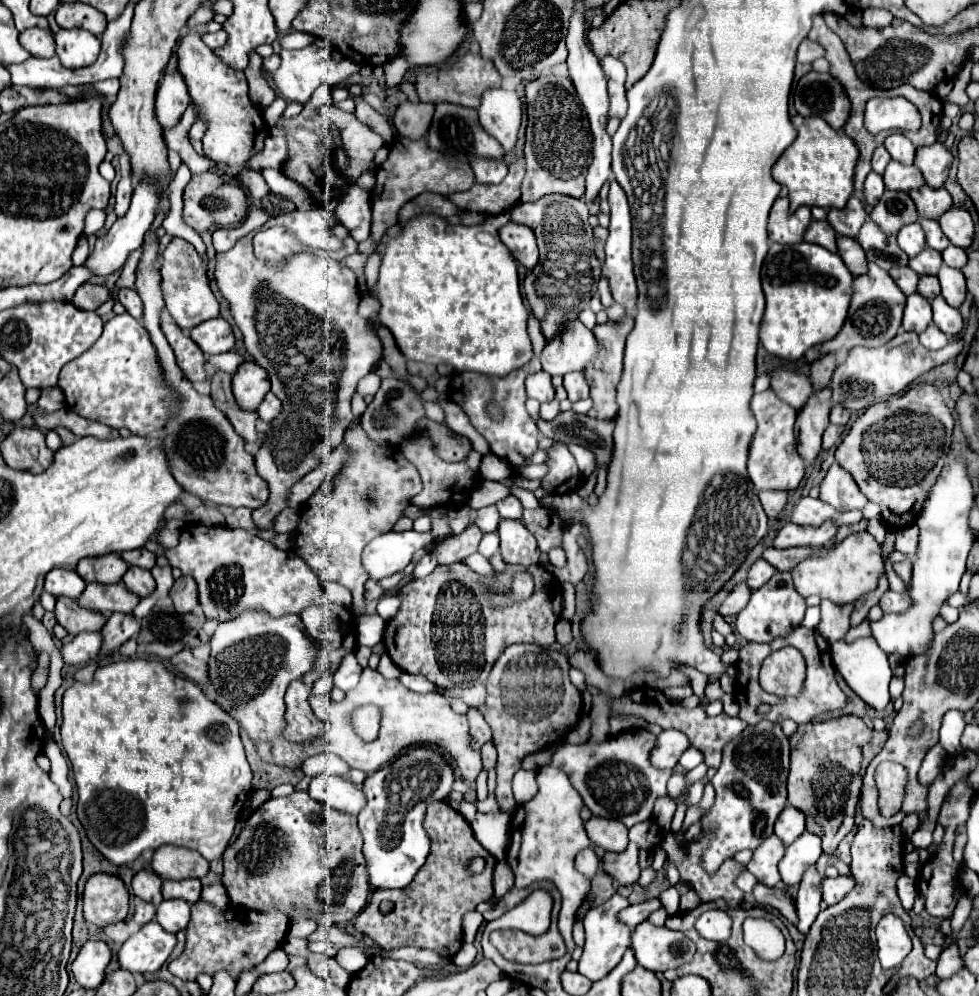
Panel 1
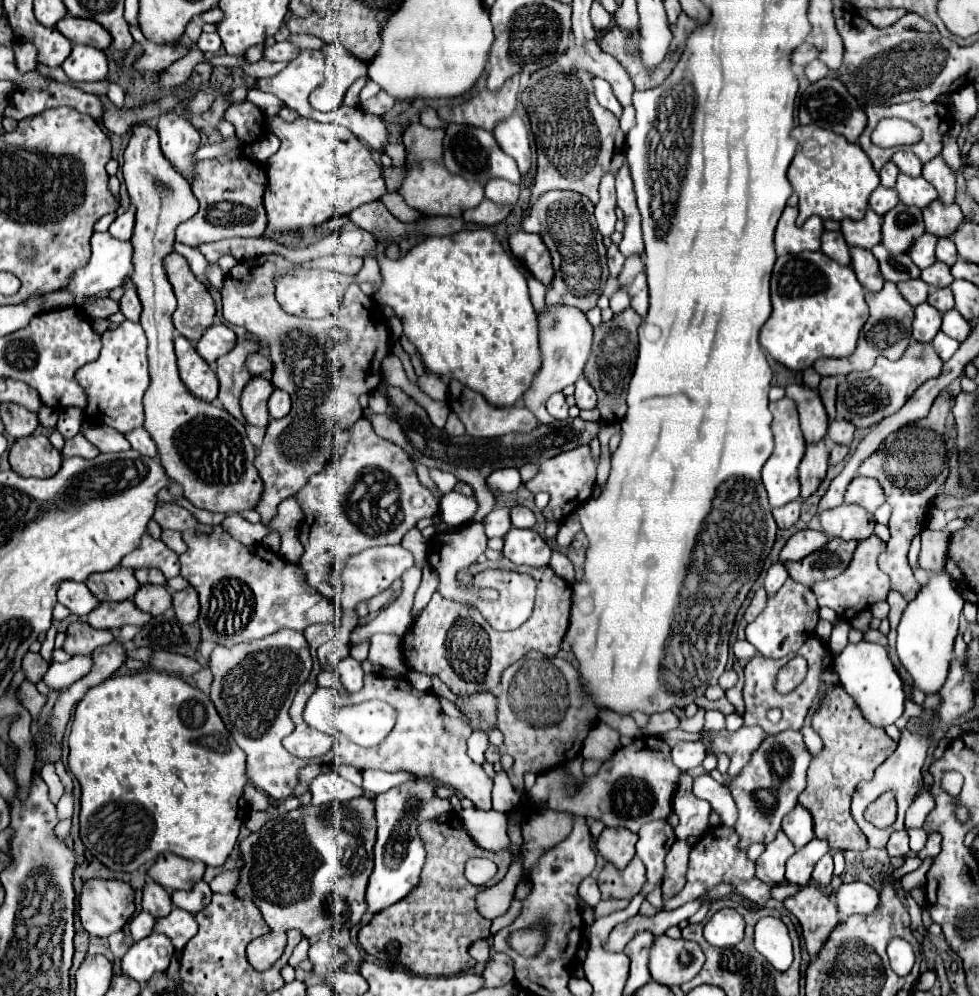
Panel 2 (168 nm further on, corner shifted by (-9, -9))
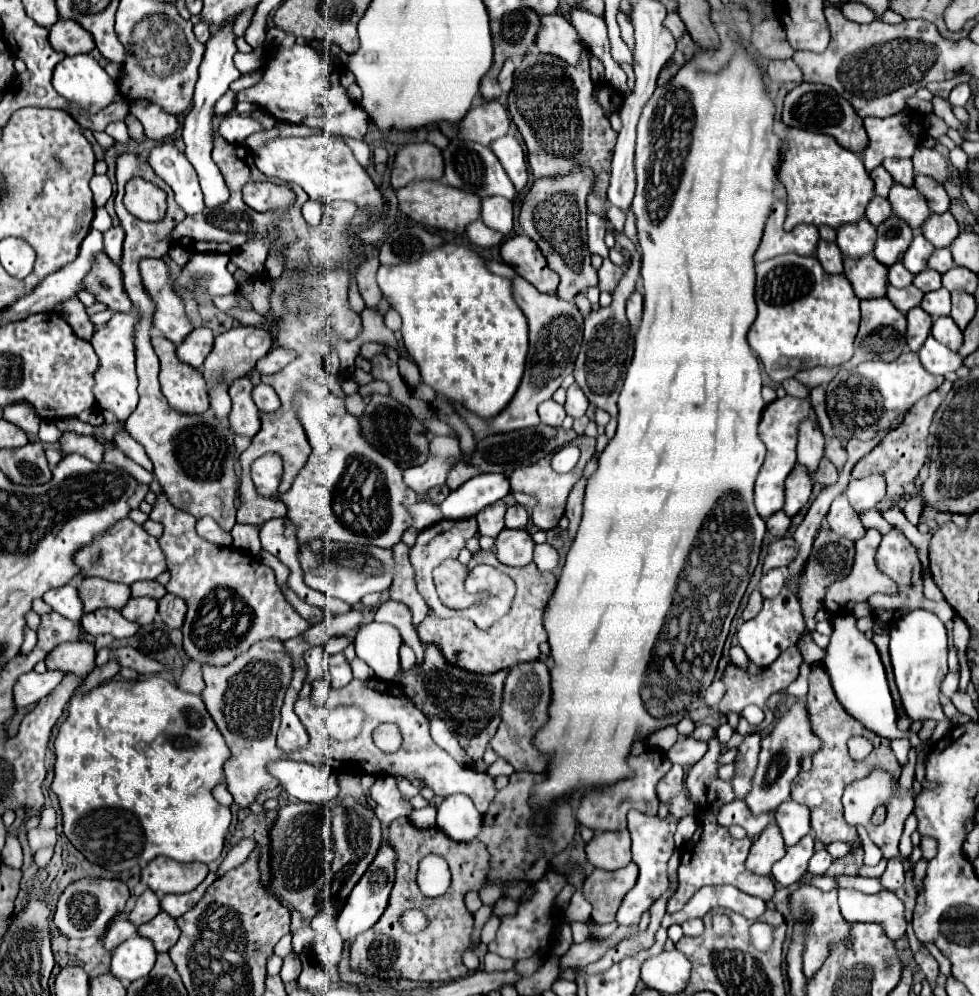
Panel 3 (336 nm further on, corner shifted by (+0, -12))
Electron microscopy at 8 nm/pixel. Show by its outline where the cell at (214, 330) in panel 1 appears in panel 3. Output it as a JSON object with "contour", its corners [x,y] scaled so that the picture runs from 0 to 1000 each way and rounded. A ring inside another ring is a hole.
{"contour":[[[198,329],[194,333],[194,337],[182,347],[180,355],[186,363],[198,367],[198,369],[206,369],[208,361],[212,359],[212,355],[217,353],[219,347],[219,335],[215,329]]]}

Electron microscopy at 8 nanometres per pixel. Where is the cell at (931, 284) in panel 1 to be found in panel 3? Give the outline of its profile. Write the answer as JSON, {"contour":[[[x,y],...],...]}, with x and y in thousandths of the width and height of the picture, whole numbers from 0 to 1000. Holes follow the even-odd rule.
{"contour":[[[960,289],[960,291],[944,295],[942,311],[946,311],[952,319],[968,317],[970,315],[970,293],[966,289]]]}

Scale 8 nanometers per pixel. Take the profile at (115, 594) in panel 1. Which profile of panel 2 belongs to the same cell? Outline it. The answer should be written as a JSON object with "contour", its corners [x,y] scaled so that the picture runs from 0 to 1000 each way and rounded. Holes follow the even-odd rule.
{"contour":[[[134,601],[122,603],[122,605],[101,605],[91,617],[89,623],[95,632],[124,632],[126,628],[138,628],[146,630],[152,626],[154,617],[146,615],[138,609]]]}

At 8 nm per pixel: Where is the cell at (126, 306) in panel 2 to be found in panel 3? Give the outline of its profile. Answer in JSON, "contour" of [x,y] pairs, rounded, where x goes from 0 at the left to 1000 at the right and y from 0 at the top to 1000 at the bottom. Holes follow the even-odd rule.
{"contour":[[[100,255],[100,263],[96,263],[96,271],[92,271],[88,281],[88,291],[96,295],[96,299],[108,305],[114,313],[133,313],[135,303],[127,293],[125,273],[108,255]]]}

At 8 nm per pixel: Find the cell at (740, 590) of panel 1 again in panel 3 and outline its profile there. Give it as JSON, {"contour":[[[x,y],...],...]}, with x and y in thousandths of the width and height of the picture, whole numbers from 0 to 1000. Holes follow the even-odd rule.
{"contour":[[[770,592],[768,596],[766,596],[766,602],[764,602],[764,606],[762,606],[762,610],[760,610],[760,614],[758,614],[758,620],[760,622],[766,622],[766,620],[770,620],[774,614],[776,614],[776,610],[778,610],[778,596],[774,594],[774,592]]]}

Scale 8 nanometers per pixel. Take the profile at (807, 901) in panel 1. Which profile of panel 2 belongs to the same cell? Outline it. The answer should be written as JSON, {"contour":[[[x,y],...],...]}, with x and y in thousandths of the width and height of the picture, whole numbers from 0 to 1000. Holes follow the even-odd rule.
{"contour":[[[845,856],[841,858],[841,862],[837,862],[837,866],[832,868],[830,874],[830,883],[839,887],[839,891],[845,891],[849,887],[849,879],[851,879],[851,860]]]}

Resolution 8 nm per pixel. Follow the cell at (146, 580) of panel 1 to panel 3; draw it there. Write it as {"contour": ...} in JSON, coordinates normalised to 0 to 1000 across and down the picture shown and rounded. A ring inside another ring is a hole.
{"contour":[[[145,598],[145,600],[133,600],[131,606],[125,610],[125,618],[129,622],[141,624],[141,627],[153,627],[161,614],[161,602]]]}

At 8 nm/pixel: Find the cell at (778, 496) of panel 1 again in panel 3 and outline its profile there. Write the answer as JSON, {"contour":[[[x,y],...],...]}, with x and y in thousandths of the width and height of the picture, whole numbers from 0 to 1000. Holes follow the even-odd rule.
{"contour":[[[797,512],[797,514],[789,516],[787,520],[782,520],[782,528],[784,528],[787,536],[799,540],[799,538],[803,538],[803,532],[807,528],[807,518],[803,518],[803,514]]]}

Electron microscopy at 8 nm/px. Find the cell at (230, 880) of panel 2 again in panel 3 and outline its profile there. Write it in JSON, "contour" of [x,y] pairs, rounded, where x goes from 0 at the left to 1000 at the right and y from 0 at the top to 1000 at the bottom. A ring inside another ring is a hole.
{"contour":[[[249,841],[247,845],[243,845],[243,847],[233,855],[233,859],[229,861],[229,865],[227,865],[225,871],[221,873],[221,878],[227,880],[227,878],[231,878],[231,876],[237,873],[237,871],[247,869],[247,867],[253,863],[253,859],[255,859],[257,853],[259,853],[259,845],[253,843],[253,841]]]}

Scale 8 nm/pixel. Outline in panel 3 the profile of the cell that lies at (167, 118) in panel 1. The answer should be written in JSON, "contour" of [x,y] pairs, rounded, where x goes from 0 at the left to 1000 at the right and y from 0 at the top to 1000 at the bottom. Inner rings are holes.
{"contour":[[[168,143],[165,147],[159,147],[153,153],[151,163],[157,173],[178,191],[180,203],[190,215],[200,215],[208,211],[202,177],[198,175],[198,169],[190,161],[188,153],[184,153],[178,143]]]}

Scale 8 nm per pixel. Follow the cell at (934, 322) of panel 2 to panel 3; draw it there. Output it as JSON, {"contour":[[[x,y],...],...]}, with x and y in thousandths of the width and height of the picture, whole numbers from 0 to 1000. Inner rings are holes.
{"contour":[[[940,307],[938,309],[932,309],[927,315],[927,335],[925,335],[925,343],[930,347],[930,351],[938,353],[944,345],[944,341],[948,339],[950,335],[950,329],[952,329],[952,317],[946,315]]]}

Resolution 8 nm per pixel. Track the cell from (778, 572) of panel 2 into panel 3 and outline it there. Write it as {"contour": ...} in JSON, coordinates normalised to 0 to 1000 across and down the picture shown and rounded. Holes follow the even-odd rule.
{"contour":[[[787,572],[776,582],[776,594],[780,600],[791,600],[803,588],[803,576],[799,572]]]}

